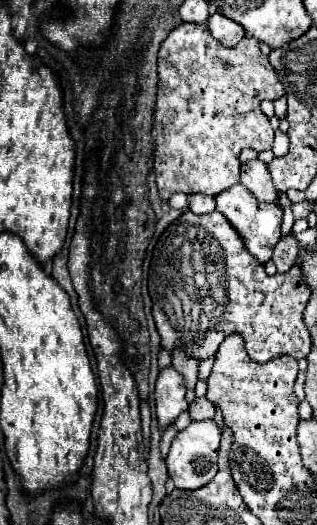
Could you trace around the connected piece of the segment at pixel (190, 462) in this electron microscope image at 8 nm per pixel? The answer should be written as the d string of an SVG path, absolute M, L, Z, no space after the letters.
M202 420L192 422L188 428L180 430L176 438L172 440L170 452L166 456L168 474L174 480L176 488L180 490L198 490L206 486L218 472L216 460L218 460L218 448L220 448L220 428L214 420Z

